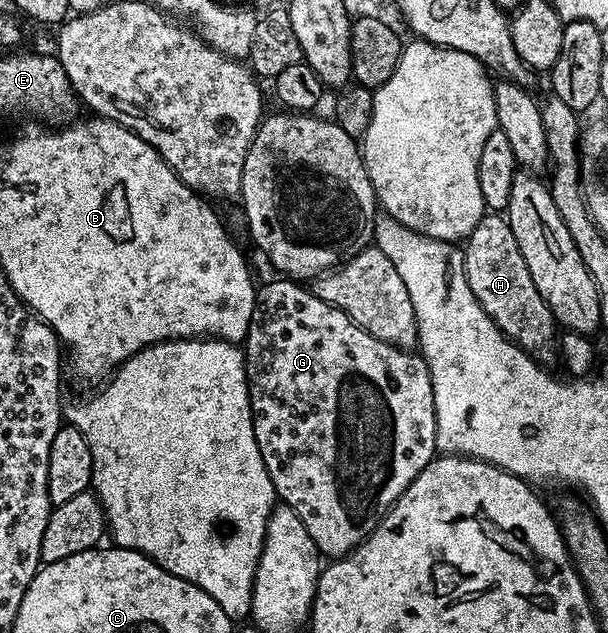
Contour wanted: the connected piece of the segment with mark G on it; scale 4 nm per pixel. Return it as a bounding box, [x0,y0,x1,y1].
[243,279,437,559]

